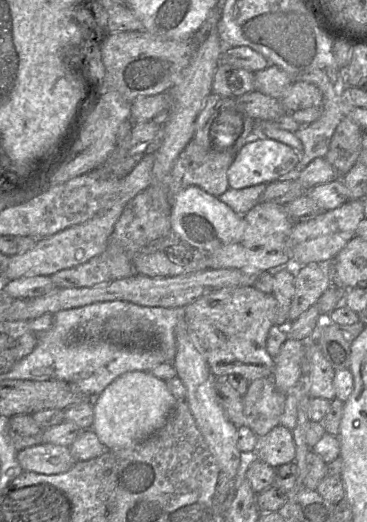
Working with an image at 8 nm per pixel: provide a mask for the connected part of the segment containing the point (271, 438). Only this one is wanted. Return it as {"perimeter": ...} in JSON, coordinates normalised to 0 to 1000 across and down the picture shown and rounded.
{"perimeter":[[[760,812],[706,841],[695,875],[755,897],[804,881],[807,858],[796,828]]]}

